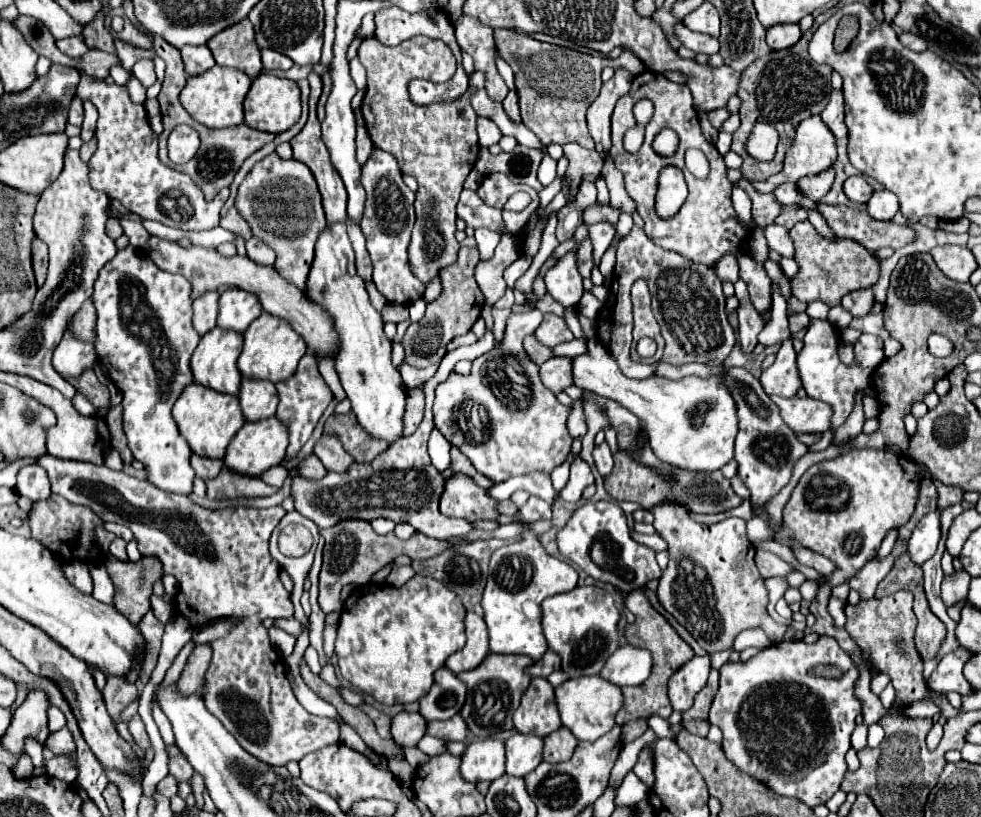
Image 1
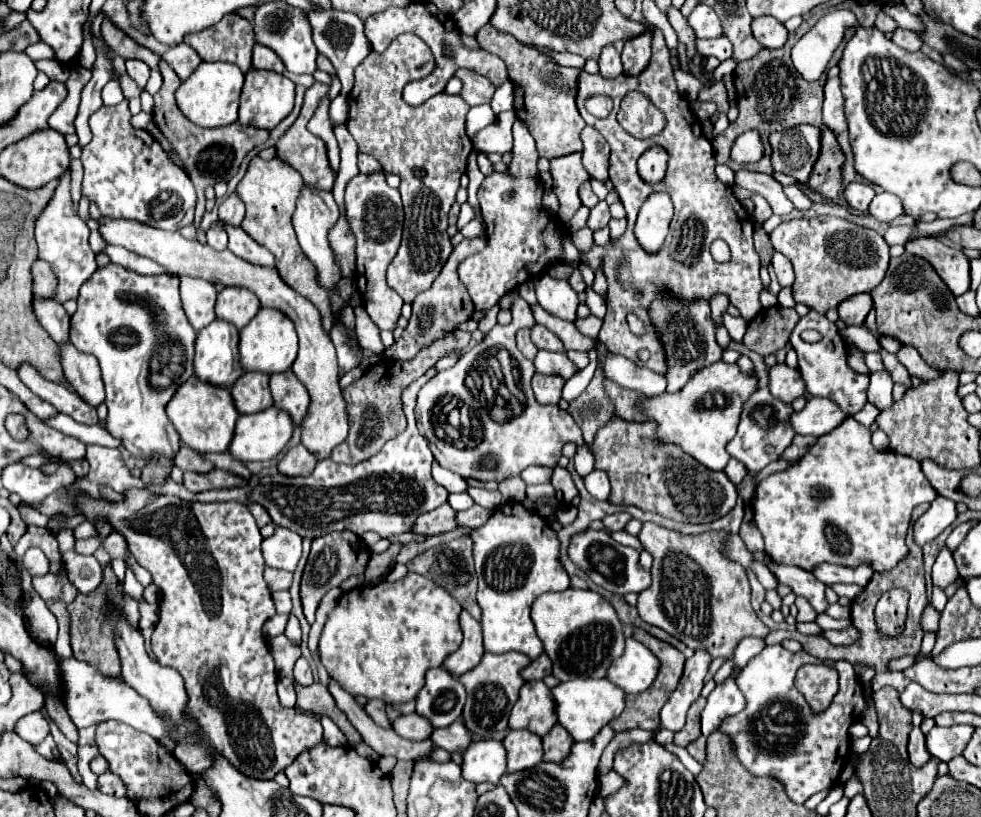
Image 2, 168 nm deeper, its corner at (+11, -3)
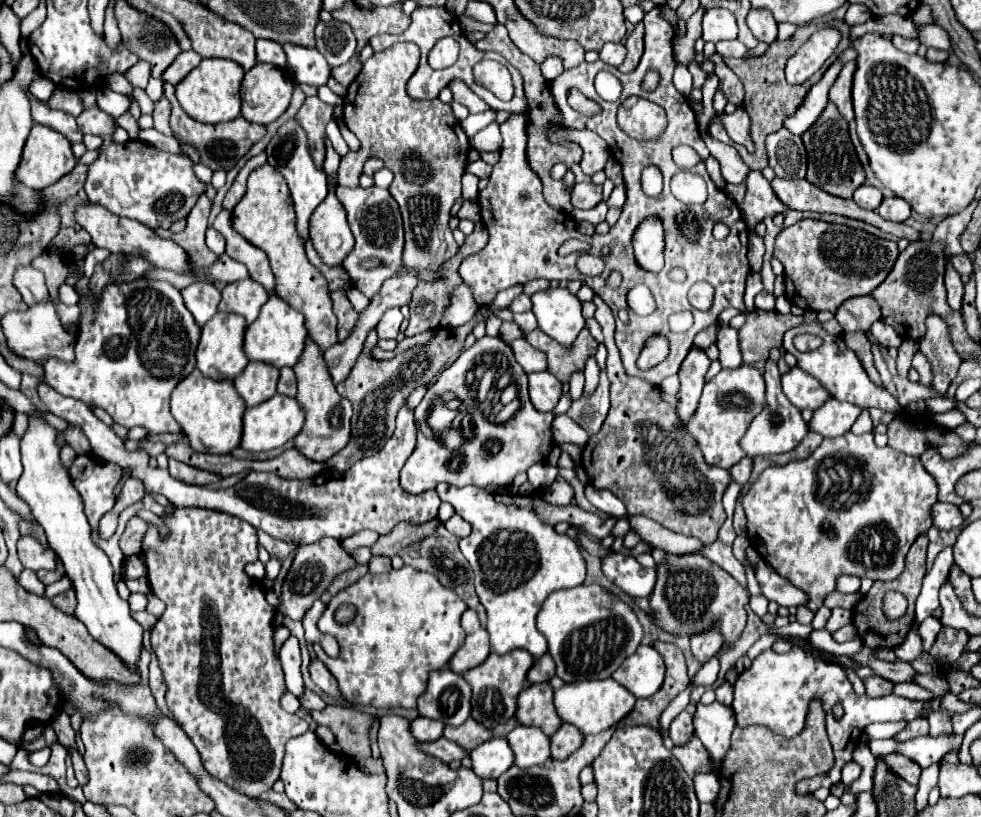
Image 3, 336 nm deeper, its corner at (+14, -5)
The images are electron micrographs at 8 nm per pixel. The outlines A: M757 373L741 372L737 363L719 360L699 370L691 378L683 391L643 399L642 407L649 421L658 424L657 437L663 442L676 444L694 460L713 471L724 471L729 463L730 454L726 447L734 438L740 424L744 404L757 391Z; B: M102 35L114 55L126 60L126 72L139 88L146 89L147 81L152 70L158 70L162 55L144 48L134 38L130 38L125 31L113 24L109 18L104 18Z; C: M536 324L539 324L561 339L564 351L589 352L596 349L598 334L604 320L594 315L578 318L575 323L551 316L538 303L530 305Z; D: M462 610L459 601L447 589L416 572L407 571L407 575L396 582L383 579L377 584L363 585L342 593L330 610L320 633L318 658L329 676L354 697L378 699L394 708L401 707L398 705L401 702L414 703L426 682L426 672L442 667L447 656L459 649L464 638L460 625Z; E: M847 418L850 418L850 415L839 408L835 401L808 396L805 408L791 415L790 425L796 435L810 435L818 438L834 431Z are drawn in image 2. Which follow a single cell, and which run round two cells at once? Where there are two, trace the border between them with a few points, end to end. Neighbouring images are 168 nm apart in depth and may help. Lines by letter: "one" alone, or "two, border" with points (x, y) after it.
A: one
B: two, border (126, 61), (129, 58), (140, 59), (151, 71)
C: two, border (575, 323), (575, 326), (583, 334), (595, 341)
D: one
E: one

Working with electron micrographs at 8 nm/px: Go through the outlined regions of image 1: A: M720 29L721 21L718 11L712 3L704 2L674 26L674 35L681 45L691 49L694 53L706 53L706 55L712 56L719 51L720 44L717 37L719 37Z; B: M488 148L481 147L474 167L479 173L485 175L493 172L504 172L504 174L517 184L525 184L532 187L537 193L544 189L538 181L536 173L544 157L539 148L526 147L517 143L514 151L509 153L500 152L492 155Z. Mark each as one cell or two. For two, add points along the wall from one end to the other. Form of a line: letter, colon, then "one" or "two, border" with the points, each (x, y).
A: two, border (681, 22), (690, 29), (710, 34), (716, 38)
B: one

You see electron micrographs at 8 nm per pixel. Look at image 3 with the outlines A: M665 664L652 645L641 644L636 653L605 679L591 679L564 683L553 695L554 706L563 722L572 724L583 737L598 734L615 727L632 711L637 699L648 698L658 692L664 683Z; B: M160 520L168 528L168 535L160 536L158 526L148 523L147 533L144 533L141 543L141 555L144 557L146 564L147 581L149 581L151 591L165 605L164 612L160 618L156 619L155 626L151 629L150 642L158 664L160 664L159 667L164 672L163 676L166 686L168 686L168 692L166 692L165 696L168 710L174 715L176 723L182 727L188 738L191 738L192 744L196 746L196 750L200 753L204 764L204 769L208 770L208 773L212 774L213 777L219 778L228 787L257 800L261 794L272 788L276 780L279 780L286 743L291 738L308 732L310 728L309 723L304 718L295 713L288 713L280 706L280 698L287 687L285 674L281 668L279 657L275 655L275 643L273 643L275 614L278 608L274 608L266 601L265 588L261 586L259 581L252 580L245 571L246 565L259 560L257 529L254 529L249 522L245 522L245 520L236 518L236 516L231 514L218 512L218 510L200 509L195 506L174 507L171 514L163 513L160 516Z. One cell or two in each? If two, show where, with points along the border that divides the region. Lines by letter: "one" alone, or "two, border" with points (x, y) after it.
A: two, border (610, 677), (613, 677), (623, 685), (636, 699)
B: one

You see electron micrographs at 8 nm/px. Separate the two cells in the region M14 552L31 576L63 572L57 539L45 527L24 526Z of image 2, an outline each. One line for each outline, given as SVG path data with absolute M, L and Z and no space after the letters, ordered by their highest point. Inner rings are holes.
M24 526L22 536L15 545L14 552L18 558L22 558L28 548L36 547L43 550L49 560L49 573L58 575L63 572L63 562L56 537L47 530L39 526Z
M28 548L20 560L31 576L45 575L49 573L49 560L40 548Z

